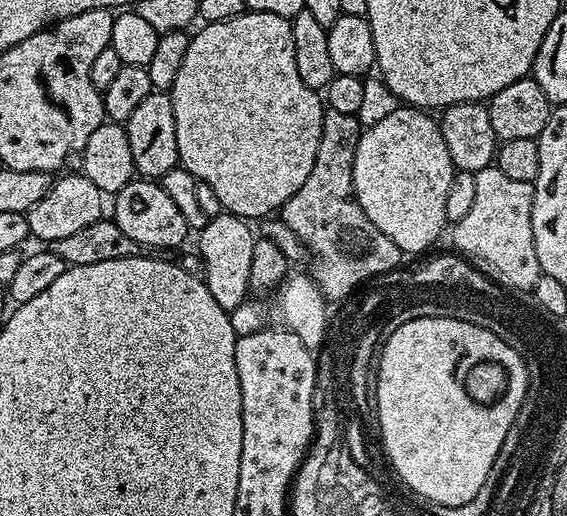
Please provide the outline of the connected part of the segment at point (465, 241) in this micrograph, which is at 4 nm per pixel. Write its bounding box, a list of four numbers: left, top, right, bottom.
[450,166,541,293]

